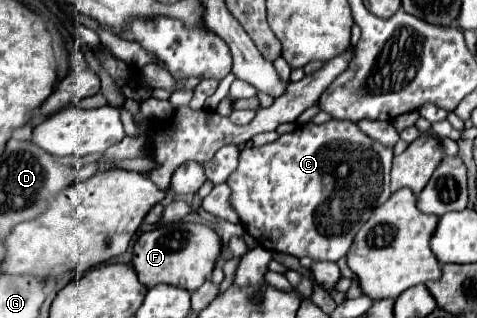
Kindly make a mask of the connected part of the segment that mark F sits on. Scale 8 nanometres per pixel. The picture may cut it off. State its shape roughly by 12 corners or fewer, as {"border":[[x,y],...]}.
{"border":[[161,224],[133,246],[139,282],[195,292],[221,238],[207,224]]}

